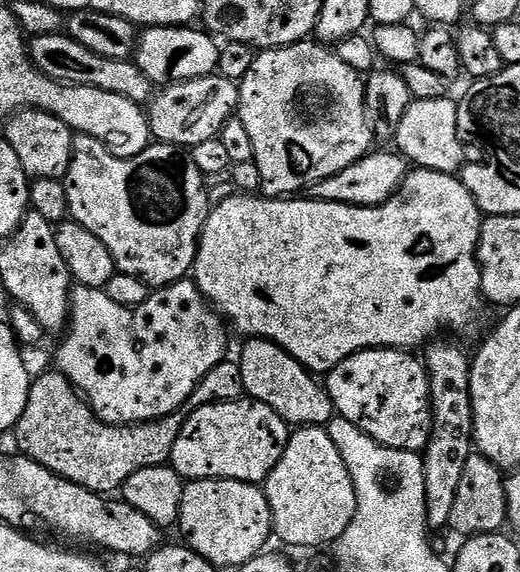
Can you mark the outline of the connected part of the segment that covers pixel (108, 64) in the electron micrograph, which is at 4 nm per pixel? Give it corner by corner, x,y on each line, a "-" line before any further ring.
55,33
31,38
30,56
32,62
41,73
46,74
52,81
62,81
65,85
88,85
92,89
110,91
114,95
122,95
127,101
144,107
154,96
154,86
146,75
136,66
135,60
110,59
106,55
98,55
82,43
67,35

